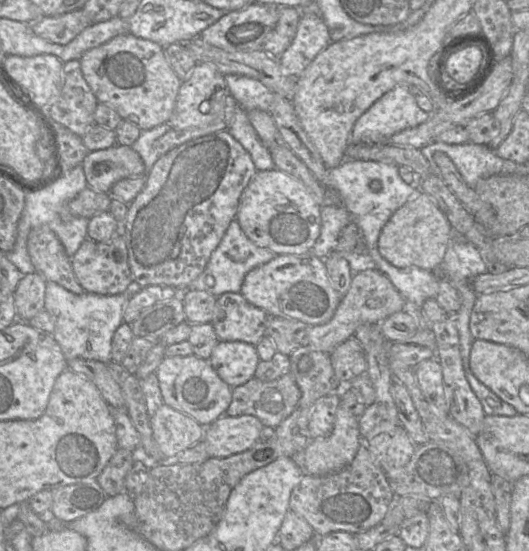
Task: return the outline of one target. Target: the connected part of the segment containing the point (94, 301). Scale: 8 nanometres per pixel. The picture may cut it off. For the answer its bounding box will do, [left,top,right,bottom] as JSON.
[44,281,141,364]

